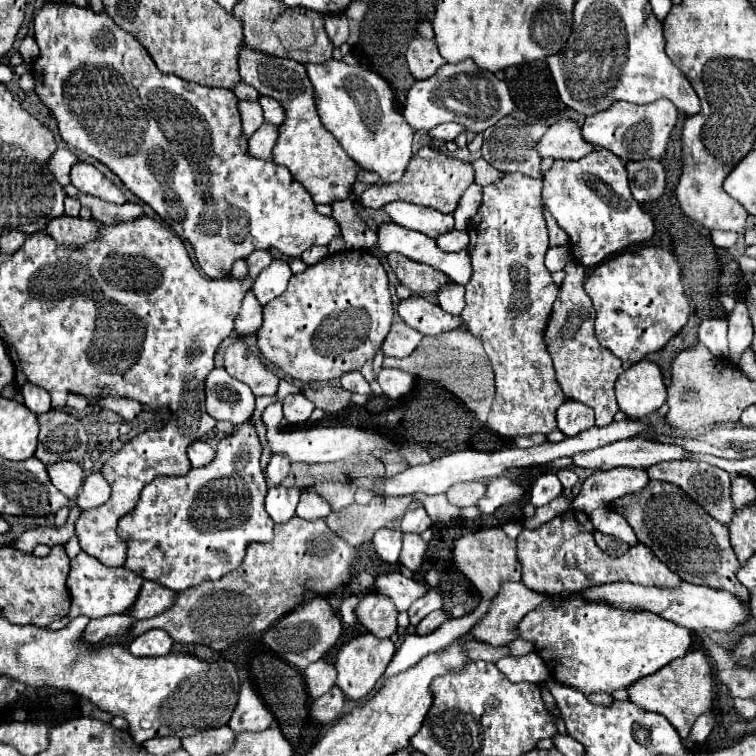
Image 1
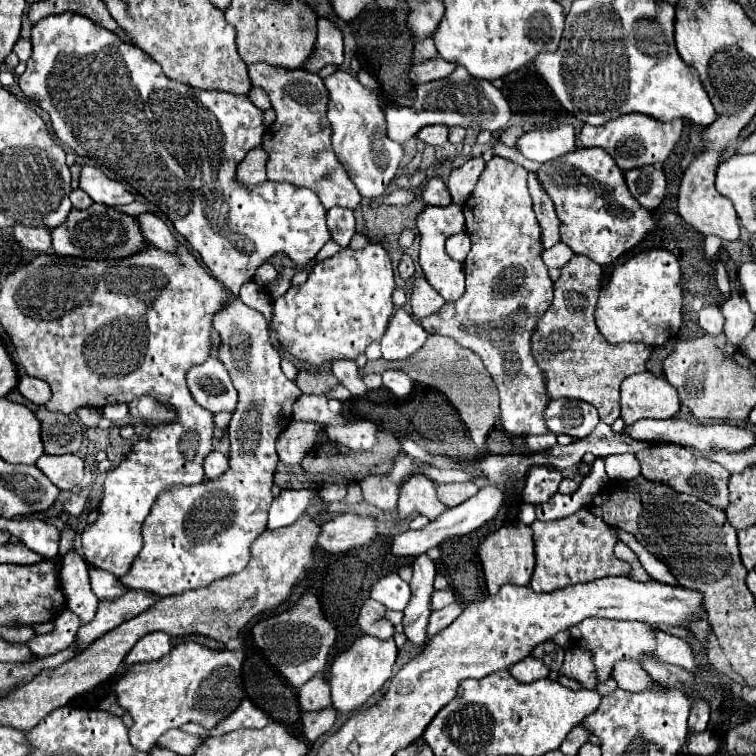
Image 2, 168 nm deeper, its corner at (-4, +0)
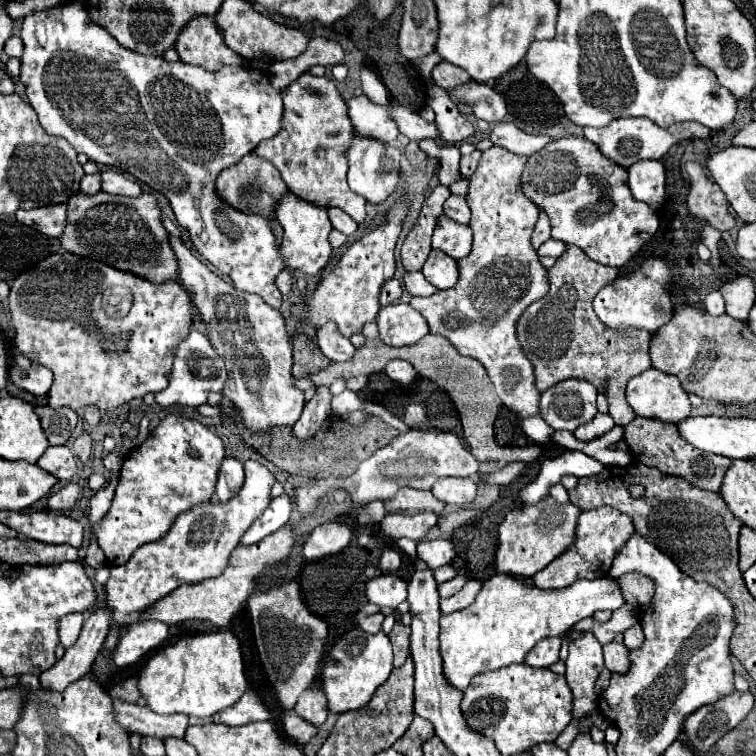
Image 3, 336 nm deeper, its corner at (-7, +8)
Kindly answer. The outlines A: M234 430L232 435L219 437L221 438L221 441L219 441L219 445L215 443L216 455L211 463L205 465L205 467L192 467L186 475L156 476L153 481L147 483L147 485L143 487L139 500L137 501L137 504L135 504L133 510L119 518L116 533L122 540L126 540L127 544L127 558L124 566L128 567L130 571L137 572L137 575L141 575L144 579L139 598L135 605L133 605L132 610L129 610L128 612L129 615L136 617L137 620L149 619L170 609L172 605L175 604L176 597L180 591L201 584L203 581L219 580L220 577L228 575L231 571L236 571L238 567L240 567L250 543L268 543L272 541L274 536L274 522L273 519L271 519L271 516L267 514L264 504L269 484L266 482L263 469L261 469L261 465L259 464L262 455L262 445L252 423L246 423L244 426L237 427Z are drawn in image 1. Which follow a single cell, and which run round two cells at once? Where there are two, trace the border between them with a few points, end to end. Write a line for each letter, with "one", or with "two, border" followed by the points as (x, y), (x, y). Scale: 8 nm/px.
A: two, border (144, 580), (152, 580), (178, 591)

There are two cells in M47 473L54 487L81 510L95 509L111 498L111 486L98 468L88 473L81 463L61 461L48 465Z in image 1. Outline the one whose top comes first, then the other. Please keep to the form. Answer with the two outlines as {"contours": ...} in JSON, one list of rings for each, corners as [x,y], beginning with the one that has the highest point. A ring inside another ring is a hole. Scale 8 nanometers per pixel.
{"contours":[[[[61,461],[47,466],[47,473],[57,490],[66,495],[71,502],[75,502],[76,495],[83,486],[87,472],[81,463]]],[[[98,468],[87,472],[83,486],[76,495],[75,504],[81,510],[95,509],[107,503],[111,498],[111,486]]]]}

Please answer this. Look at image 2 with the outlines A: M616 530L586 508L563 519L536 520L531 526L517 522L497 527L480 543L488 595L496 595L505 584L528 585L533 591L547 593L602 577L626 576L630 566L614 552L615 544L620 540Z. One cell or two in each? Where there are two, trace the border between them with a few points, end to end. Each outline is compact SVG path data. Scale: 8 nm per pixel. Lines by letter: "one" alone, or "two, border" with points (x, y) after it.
A: two, border (531, 526), (535, 561), (528, 584)

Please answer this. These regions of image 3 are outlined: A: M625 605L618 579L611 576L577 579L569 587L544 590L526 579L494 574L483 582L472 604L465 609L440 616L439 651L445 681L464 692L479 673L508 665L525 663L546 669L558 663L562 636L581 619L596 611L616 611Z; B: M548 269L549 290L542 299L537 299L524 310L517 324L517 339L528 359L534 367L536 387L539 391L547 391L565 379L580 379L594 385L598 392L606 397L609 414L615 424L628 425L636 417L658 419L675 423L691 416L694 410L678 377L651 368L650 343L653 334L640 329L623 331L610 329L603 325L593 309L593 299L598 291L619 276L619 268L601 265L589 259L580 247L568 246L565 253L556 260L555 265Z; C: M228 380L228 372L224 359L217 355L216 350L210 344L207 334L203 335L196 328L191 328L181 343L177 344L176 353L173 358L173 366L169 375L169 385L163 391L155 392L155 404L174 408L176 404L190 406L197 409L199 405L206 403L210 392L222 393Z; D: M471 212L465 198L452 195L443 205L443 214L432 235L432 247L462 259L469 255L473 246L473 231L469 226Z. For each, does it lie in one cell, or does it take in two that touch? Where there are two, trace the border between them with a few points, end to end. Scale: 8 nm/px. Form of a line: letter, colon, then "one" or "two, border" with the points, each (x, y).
A: two, border (560, 638), (556, 636), (540, 640), (524, 656), (524, 661)
B: two, border (650, 368), (636, 374), (626, 384), (625, 399), (636, 416)
C: one
D: two, border (442, 214), (458, 222), (468, 224)

